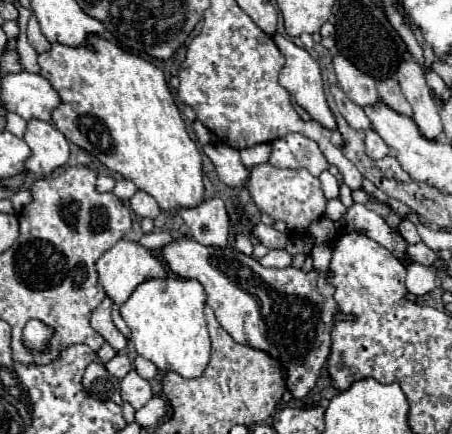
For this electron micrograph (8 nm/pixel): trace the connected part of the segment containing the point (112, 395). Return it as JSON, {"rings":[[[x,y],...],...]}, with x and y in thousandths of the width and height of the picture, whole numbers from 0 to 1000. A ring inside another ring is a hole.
{"rings":[[[206,832],[184,864],[184,901],[206,915],[206,919],[223,919],[223,924],[250,924],[259,933],[272,933],[272,919],[263,910],[263,873],[254,873],[250,864],[237,859],[232,841],[219,832]]]}

